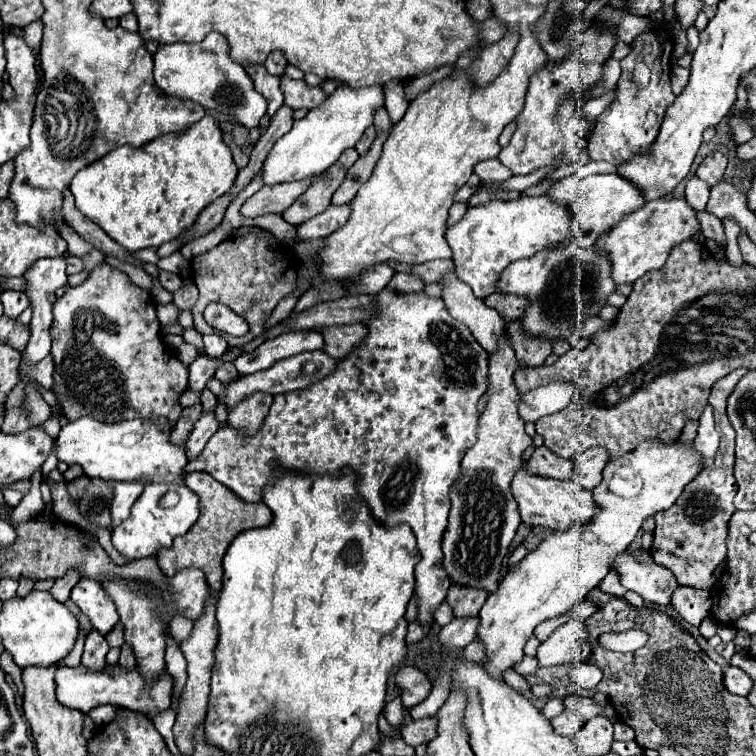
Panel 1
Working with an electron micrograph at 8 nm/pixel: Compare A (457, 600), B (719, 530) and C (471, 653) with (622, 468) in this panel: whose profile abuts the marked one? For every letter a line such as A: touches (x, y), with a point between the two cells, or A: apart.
A: touches (482, 604)
B: touches (680, 494)
C: touches (484, 650)

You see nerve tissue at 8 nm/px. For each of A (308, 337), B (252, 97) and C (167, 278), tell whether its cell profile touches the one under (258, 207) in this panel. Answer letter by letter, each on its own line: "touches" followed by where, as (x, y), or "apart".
A: apart
B: apart
C: apart

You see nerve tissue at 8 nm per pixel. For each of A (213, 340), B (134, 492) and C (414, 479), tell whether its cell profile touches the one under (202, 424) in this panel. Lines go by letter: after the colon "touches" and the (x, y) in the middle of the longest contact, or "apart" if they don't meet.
A: apart
B: apart
C: touches (206, 442)

